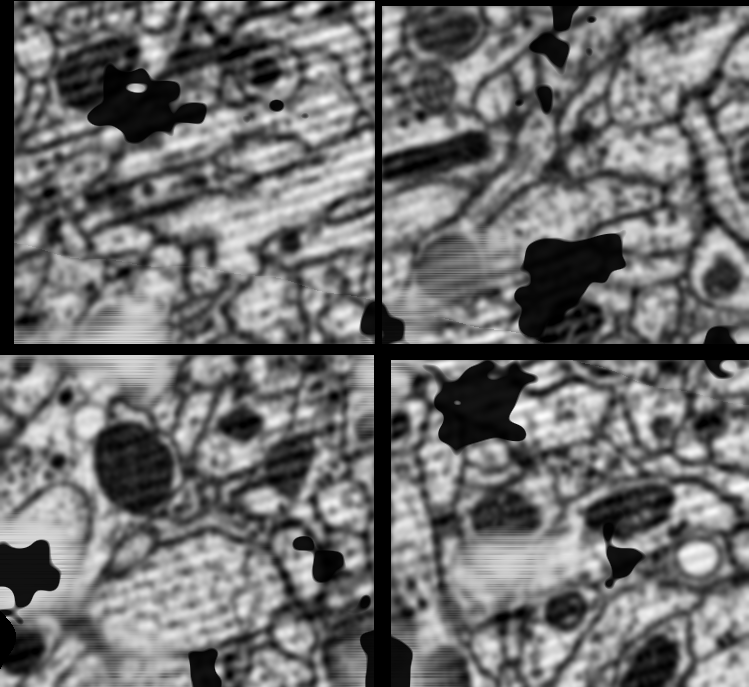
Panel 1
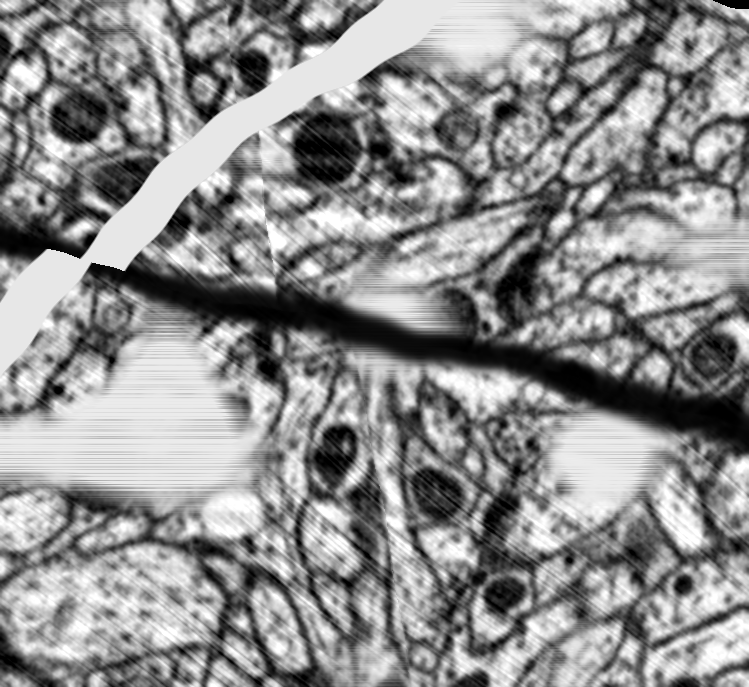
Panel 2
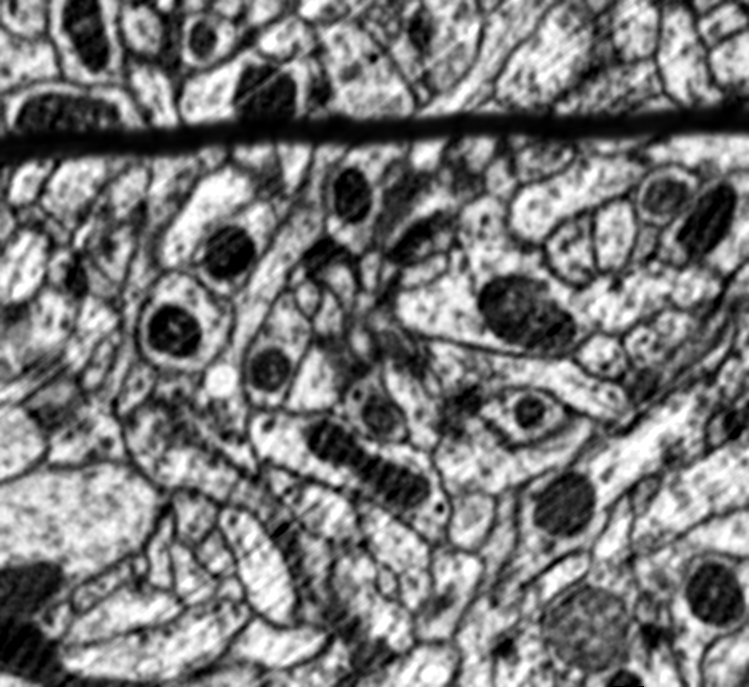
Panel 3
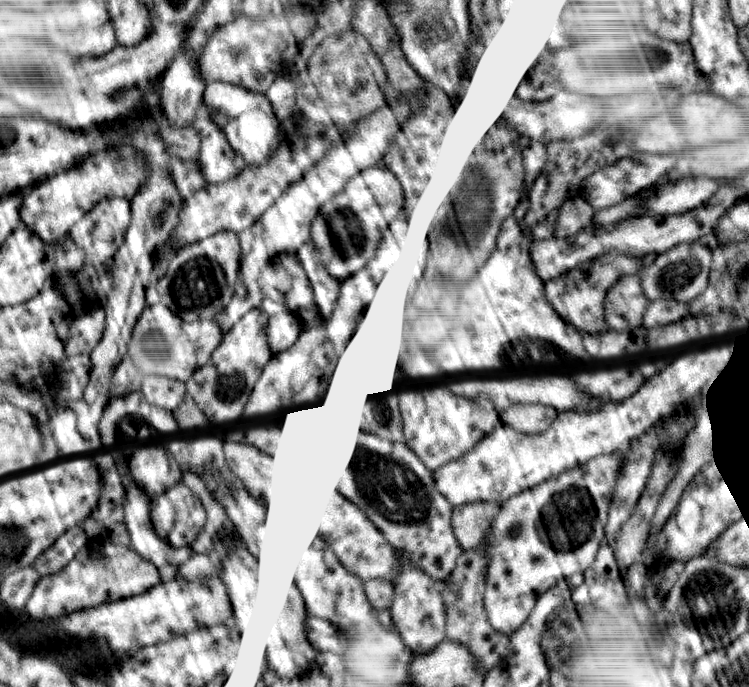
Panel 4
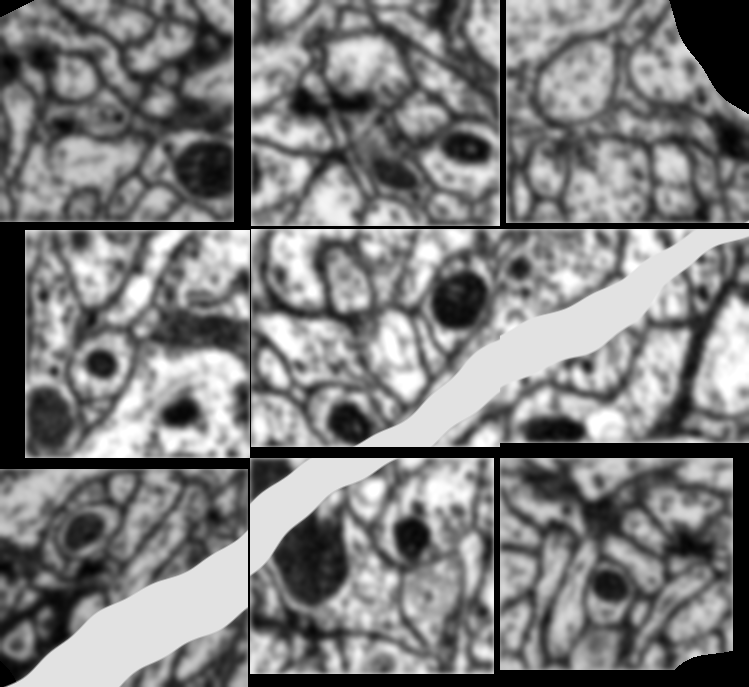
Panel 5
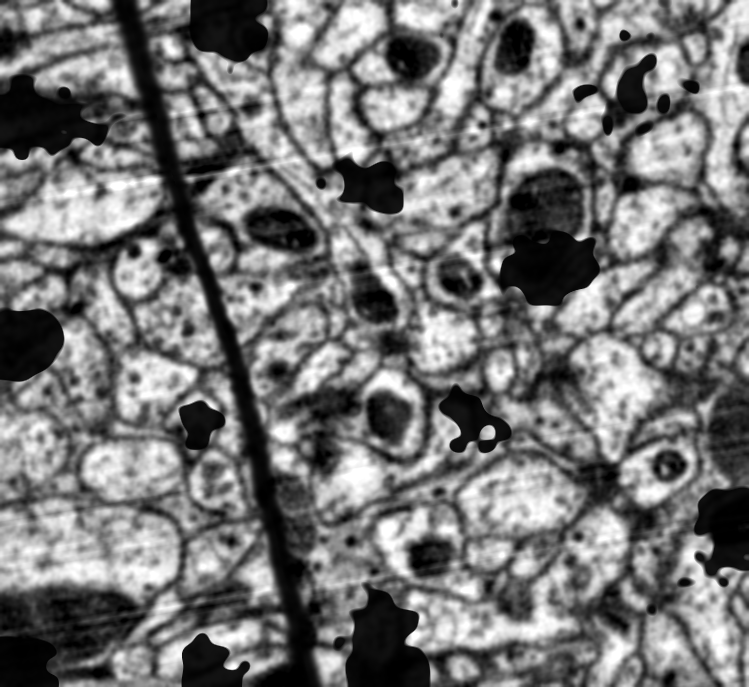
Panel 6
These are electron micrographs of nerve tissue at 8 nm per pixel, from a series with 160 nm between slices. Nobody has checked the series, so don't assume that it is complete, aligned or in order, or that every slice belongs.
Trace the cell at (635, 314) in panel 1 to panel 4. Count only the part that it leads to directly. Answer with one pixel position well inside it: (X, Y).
(624, 305)

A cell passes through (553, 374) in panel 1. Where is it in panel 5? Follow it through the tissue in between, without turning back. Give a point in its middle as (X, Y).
(272, 372)

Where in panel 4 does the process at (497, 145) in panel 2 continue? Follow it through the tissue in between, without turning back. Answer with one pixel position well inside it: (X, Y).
(428, 4)

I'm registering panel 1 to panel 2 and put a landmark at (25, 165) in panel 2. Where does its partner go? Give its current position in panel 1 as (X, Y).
(45, 127)

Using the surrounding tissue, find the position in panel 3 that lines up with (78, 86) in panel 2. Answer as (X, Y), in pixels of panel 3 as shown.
(22, 25)

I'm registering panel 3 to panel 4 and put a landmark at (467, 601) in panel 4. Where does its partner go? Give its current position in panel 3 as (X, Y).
(472, 593)

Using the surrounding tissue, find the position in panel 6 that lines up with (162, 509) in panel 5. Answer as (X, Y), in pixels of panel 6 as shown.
(643, 295)

